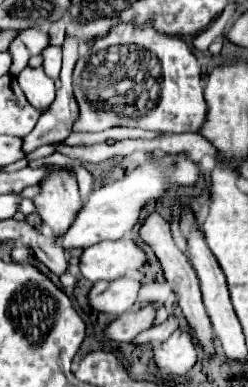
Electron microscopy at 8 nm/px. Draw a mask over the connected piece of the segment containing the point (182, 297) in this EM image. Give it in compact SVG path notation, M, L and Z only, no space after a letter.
M154 211L154 213L150 213L150 215L144 219L144 223L142 223L138 235L140 235L140 239L156 253L156 257L160 259L162 269L164 269L164 277L166 277L166 281L170 283L172 291L176 293L176 305L178 305L180 311L184 313L184 317L186 317L186 321L188 321L188 325L190 325L190 329L192 329L192 335L194 335L194 339L196 339L196 343L200 345L200 349L202 349L208 357L212 357L212 355L216 353L216 349L214 349L214 335L212 335L212 325L210 325L210 319L208 319L208 315L206 315L206 309L204 309L204 303L202 303L202 297L200 297L198 277L196 277L192 265L188 263L186 255L176 247L176 243L174 243L174 239L172 239L172 233L170 233L168 221L166 221L164 217L160 217L160 213Z

